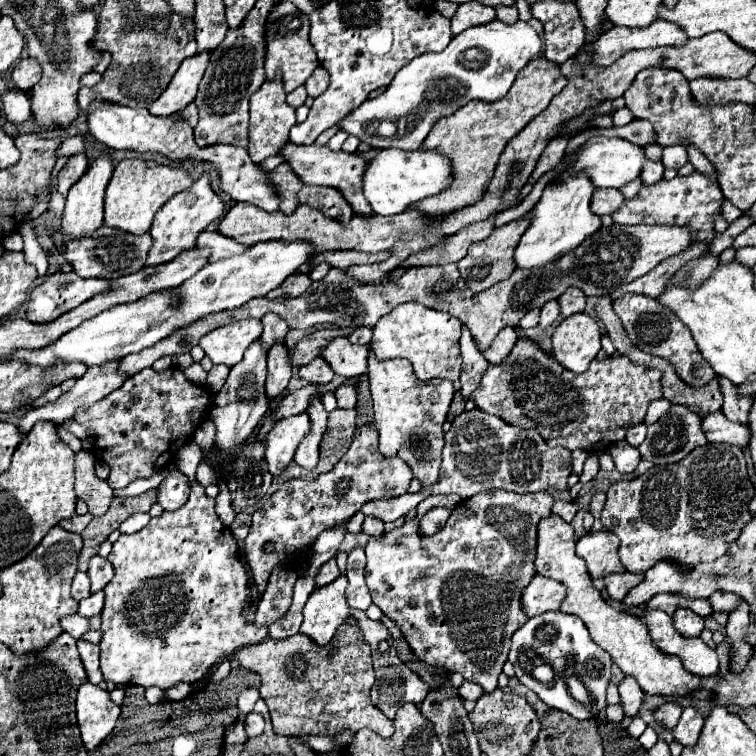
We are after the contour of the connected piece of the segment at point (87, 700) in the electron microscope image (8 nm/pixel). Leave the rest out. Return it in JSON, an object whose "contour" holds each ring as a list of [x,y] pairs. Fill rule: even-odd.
{"contour":[[[86,680],[78,688],[76,716],[86,750],[94,750],[116,726],[120,706],[110,700],[108,690],[94,686]]]}

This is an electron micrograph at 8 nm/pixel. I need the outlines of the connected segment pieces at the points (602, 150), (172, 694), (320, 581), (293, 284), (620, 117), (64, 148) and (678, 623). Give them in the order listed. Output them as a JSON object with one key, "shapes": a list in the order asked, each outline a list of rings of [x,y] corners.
{"shapes":[[[[596,136],[596,138],[590,138],[582,146],[578,158],[572,162],[572,166],[568,166],[568,170],[562,176],[566,176],[568,172],[578,172],[580,168],[584,168],[592,176],[592,182],[596,184],[596,188],[622,188],[624,184],[636,180],[642,174],[644,162],[646,162],[646,154],[644,154],[642,146],[632,144],[624,138]]],[[[182,682],[182,684],[178,684],[178,686],[172,686],[172,688],[166,690],[166,698],[168,698],[168,700],[182,700],[182,698],[188,696],[190,688],[192,688],[192,686],[186,684],[186,682]]],[[[332,558],[332,560],[324,562],[322,568],[318,570],[318,574],[316,574],[316,586],[322,588],[322,586],[334,582],[338,576],[340,576],[340,570],[338,570],[338,566],[336,566],[336,558]]],[[[296,272],[292,276],[288,276],[288,280],[284,280],[284,284],[280,284],[280,288],[268,292],[268,298],[288,298],[288,296],[300,296],[308,290],[308,286],[312,284],[312,280],[308,278],[308,274]]],[[[622,106],[622,108],[618,108],[618,110],[612,114],[614,126],[624,126],[624,124],[628,124],[628,122],[632,122],[632,120],[634,120],[634,114],[632,114],[632,112],[628,112],[628,110],[630,110],[630,108]]],[[[74,136],[66,138],[62,141],[60,148],[58,148],[58,152],[56,155],[59,157],[70,157],[74,154],[84,152],[85,146],[83,140],[80,136]]],[[[676,608],[672,620],[674,620],[674,628],[686,636],[700,636],[704,628],[704,618],[696,616],[690,608]]]]}

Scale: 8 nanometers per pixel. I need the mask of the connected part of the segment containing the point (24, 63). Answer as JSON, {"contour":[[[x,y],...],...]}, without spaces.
{"contour":[[[26,58],[26,60],[20,60],[16,64],[16,68],[12,70],[12,84],[16,90],[30,90],[36,82],[40,80],[40,66],[36,64],[36,60],[32,58]]]}

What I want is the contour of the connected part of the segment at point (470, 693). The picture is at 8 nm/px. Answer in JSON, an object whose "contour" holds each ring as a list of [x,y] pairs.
{"contour":[[[464,682],[460,688],[458,688],[458,694],[464,698],[464,700],[478,700],[484,692],[478,684],[474,682]]]}

